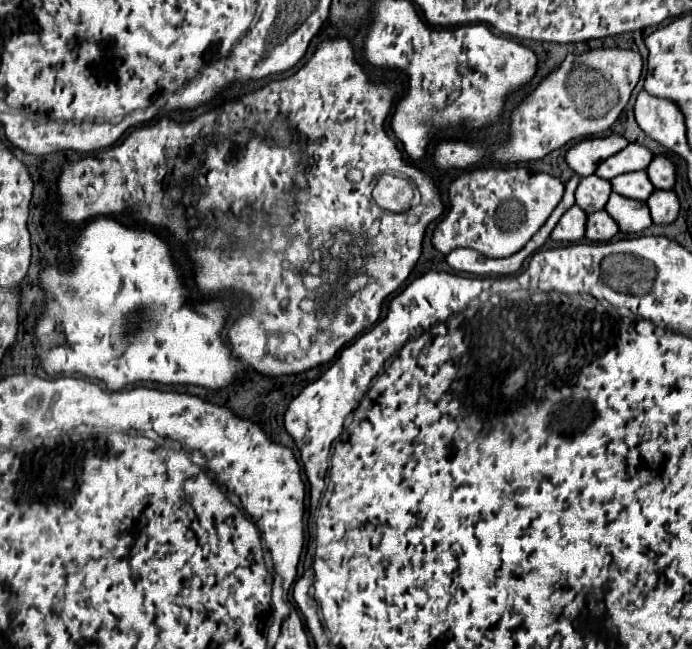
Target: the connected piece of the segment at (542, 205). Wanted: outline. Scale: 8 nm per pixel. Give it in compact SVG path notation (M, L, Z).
M476 166L450 182L450 210L436 226L432 246L444 256L458 246L474 248L488 258L512 256L540 230L562 194L564 184L544 172L530 172L520 166Z

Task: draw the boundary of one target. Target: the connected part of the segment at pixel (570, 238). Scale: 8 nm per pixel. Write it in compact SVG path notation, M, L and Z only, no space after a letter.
M572 206L558 222L558 226L552 230L552 240L556 242L578 242L586 234L586 220L588 216L578 208Z

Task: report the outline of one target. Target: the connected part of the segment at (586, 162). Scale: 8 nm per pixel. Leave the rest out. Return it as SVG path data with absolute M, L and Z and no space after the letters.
M606 136L606 138L588 138L572 146L566 154L568 166L580 174L590 176L596 172L600 162L618 154L628 146L628 140L622 136Z

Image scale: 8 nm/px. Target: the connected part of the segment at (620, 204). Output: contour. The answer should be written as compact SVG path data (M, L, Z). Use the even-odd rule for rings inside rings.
M616 192L610 194L610 200L606 204L606 212L618 222L620 230L626 234L636 234L646 230L652 224L650 210L646 202L636 202L632 198L620 196Z

